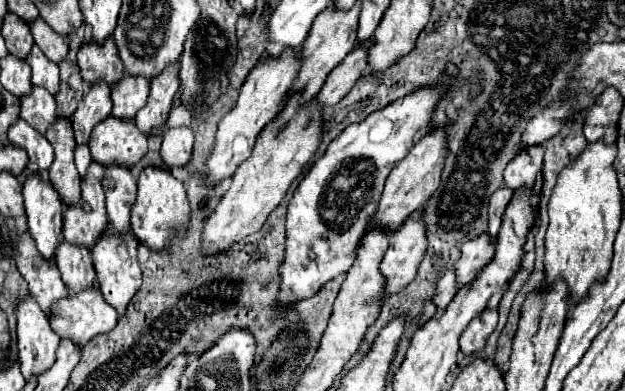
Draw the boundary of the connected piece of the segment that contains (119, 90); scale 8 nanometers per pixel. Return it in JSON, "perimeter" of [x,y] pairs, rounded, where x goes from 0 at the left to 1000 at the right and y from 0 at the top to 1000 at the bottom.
{"perimeter":[[[198,189],[195,205],[179,215],[179,261],[182,261],[179,292],[186,302],[214,302],[221,276],[234,266],[237,230],[240,215],[234,199]]]}

